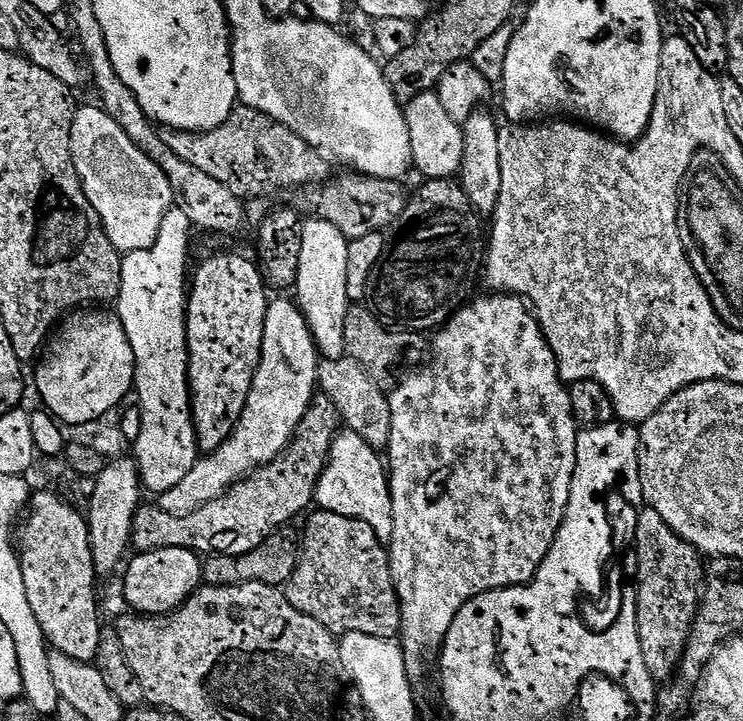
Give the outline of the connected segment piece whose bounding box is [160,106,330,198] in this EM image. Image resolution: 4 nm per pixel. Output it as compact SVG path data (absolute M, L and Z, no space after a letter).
M237 107L222 126L209 132L164 128L160 136L179 159L185 159L203 173L210 174L241 198L268 198L271 192L280 192L283 188L323 185L330 176L325 153L298 138L298 134L282 126L282 122L253 108Z

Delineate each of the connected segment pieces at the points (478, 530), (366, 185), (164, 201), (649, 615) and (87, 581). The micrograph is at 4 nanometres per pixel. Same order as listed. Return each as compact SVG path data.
M511 294L487 295L477 295L448 319L448 323L435 333L436 341L431 341L430 359L427 363L399 381L388 396L392 429L386 449L386 471L389 475L388 488L392 491L394 534L387 549L394 590L401 612L398 643L404 649L406 674L413 682L419 682L428 672L428 663L431 660L433 663L439 657L446 634L454 618L458 618L458 610L462 610L466 602L484 592L493 592L499 588L516 588L519 584L529 585L535 580L537 570L542 566L542 562L548 559L550 550L556 544L556 535L564 521L566 506L570 502L570 486L576 465L578 425L572 417L570 394L560 378L554 350L550 350L546 342L544 331L540 329L540 324L536 320L536 313L530 310L521 297Z
M363 174L348 175L352 176L340 176L337 180L332 178L327 181L320 204L324 207L323 215L326 219L338 226L338 230L342 230L342 234L349 240L362 238L362 234L384 232L388 227L391 229L405 215L410 196L404 193L400 180L383 180Z
M100 106L77 107L70 130L70 150L86 198L90 198L114 247L122 254L134 250L150 250L150 246L158 242L158 234L162 230L162 218L166 218L166 214L174 206L174 191L166 174L126 136L126 130L118 126L118 122Z
M647 506L639 509L636 517L636 543L634 545L634 595L636 597L636 621L638 622L638 638L642 642L642 658L646 661L646 670L657 682L668 682L676 675L680 659L684 657L684 647L692 629L696 612L700 609L702 585L706 575L706 564L696 547L687 544L666 522L662 522L662 514Z
M52 490L37 491L31 497L26 515L19 521L14 543L22 566L22 582L26 582L26 598L30 602L30 610L34 610L34 618L38 618L38 626L42 626L42 634L48 639L49 645L55 651L66 654L66 658L74 658L83 664L93 663L99 650L102 621L100 622L100 608L96 605L98 577L85 513L79 512L74 505L67 504L62 497L55 496Z

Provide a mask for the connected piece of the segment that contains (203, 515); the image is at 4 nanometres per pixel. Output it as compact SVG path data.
M326 395L313 396L312 404L280 459L251 472L217 500L202 506L202 510L186 514L186 518L174 518L174 514L166 514L166 510L155 503L145 503L134 514L131 547L137 553L185 548L205 557L250 554L267 536L283 529L280 528L283 524L290 523L295 516L303 517L313 507L320 475L328 464L332 443L341 428L338 406Z

